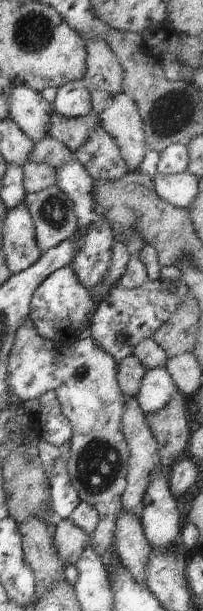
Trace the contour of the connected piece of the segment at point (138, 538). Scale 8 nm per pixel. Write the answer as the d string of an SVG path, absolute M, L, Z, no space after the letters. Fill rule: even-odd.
M121 509L115 523L116 555L123 567L133 575L133 579L145 586L145 571L149 563L151 547L145 536L140 519L131 515L127 509Z

